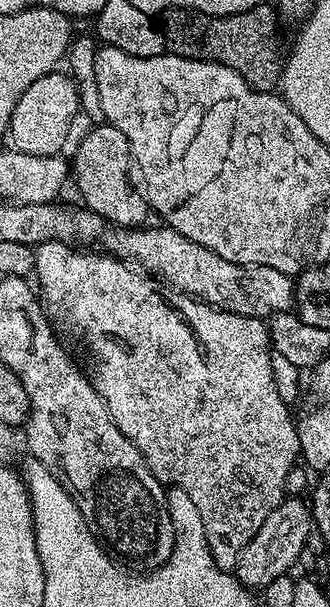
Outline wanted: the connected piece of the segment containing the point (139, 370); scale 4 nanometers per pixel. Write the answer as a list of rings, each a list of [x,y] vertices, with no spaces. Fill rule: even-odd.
[[[50,239],[48,243],[38,244],[34,248],[33,271],[36,276],[43,275],[41,299],[45,304],[45,310],[52,320],[58,321],[59,318],[63,318],[87,342],[87,351],[91,354],[92,361],[95,362],[95,375],[93,374],[95,388],[99,390],[99,395],[106,401],[117,429],[121,429],[121,433],[125,433],[127,440],[138,451],[145,453],[147,467],[153,473],[153,477],[157,477],[159,483],[167,487],[180,487],[185,489],[185,493],[189,493],[193,505],[197,505],[197,513],[201,513],[201,525],[205,525],[206,545],[211,550],[212,563],[216,563],[222,571],[234,572],[239,566],[239,554],[243,552],[245,545],[249,545],[249,541],[257,533],[257,529],[261,529],[261,525],[265,525],[265,517],[269,517],[269,513],[273,513],[273,509],[277,509],[277,505],[283,503],[289,491],[286,478],[290,471],[297,466],[297,460],[300,458],[299,428],[296,416],[294,414],[291,416],[292,408],[283,400],[281,393],[277,393],[277,385],[273,381],[273,365],[271,364],[273,348],[268,324],[261,319],[221,311],[207,303],[188,302],[188,313],[195,315],[195,320],[193,320],[195,331],[203,331],[201,337],[205,337],[207,343],[215,343],[215,347],[211,347],[211,351],[215,351],[215,355],[219,351],[219,357],[223,359],[223,367],[215,367],[215,375],[223,375],[223,379],[221,379],[221,385],[217,387],[217,391],[183,391],[183,367],[199,367],[199,351],[191,351],[191,343],[183,343],[183,331],[188,331],[192,324],[187,319],[183,319],[182,313],[171,304],[170,297],[172,298],[172,296],[154,278],[132,269],[128,264],[106,253],[94,255],[91,251],[94,250],[80,249],[70,243],[58,243],[56,239]],[[163,343],[167,343],[167,345],[183,343],[183,351],[163,351]]]

